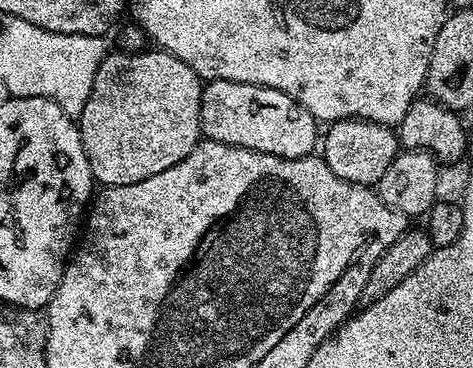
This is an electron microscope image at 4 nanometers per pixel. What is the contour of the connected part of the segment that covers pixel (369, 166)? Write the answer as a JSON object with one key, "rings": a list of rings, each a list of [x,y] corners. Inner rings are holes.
{"rings":[[[336,120],[327,128],[330,129],[327,132],[325,129],[320,140],[320,155],[323,160],[328,162],[328,170],[332,170],[332,174],[336,174],[336,178],[349,184],[377,185],[378,180],[384,178],[384,170],[388,170],[388,166],[392,166],[392,162],[399,154],[400,145],[393,127],[377,124],[371,120]]]}

